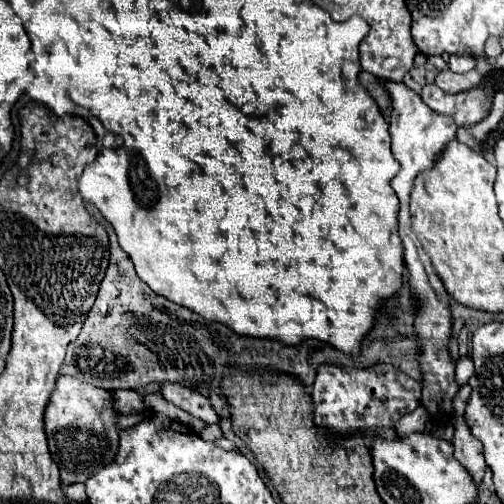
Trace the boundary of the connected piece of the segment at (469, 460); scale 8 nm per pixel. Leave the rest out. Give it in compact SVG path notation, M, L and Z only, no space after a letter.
M458 417L454 421L454 429L456 429L454 439L452 439L452 445L456 449L454 457L460 461L462 467L466 467L472 481L476 485L480 485L484 479L484 471L486 471L486 461L482 455L482 443L470 435L470 429L468 429L464 417Z

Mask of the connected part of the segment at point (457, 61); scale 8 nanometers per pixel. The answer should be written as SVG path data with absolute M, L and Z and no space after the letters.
M452 55L450 61L448 61L448 65L450 65L450 69L454 73L466 73L466 71L474 69L476 61L474 61L472 55Z

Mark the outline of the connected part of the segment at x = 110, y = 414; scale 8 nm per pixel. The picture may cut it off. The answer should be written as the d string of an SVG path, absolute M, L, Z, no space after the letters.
M58 377L56 389L50 397L44 415L46 437L54 463L60 469L60 479L68 483L84 483L98 469L108 465L118 449L118 429L116 415L110 403L110 391L102 387L92 387L74 377Z

